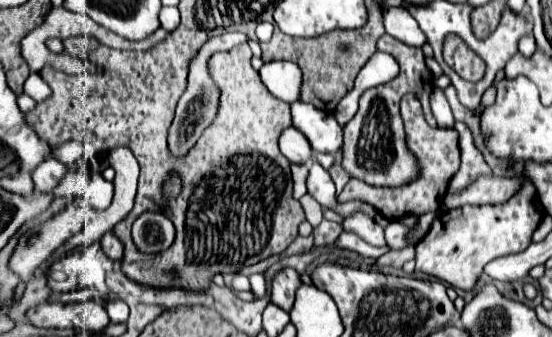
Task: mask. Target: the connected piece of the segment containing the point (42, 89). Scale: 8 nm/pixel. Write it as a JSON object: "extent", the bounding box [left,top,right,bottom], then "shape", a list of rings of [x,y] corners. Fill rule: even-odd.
{"extent":[25,74,51,102],"shape":[[[31,74],[25,80],[25,94],[29,94],[35,102],[41,102],[51,96],[51,88],[47,86],[47,82],[39,74]]]}

